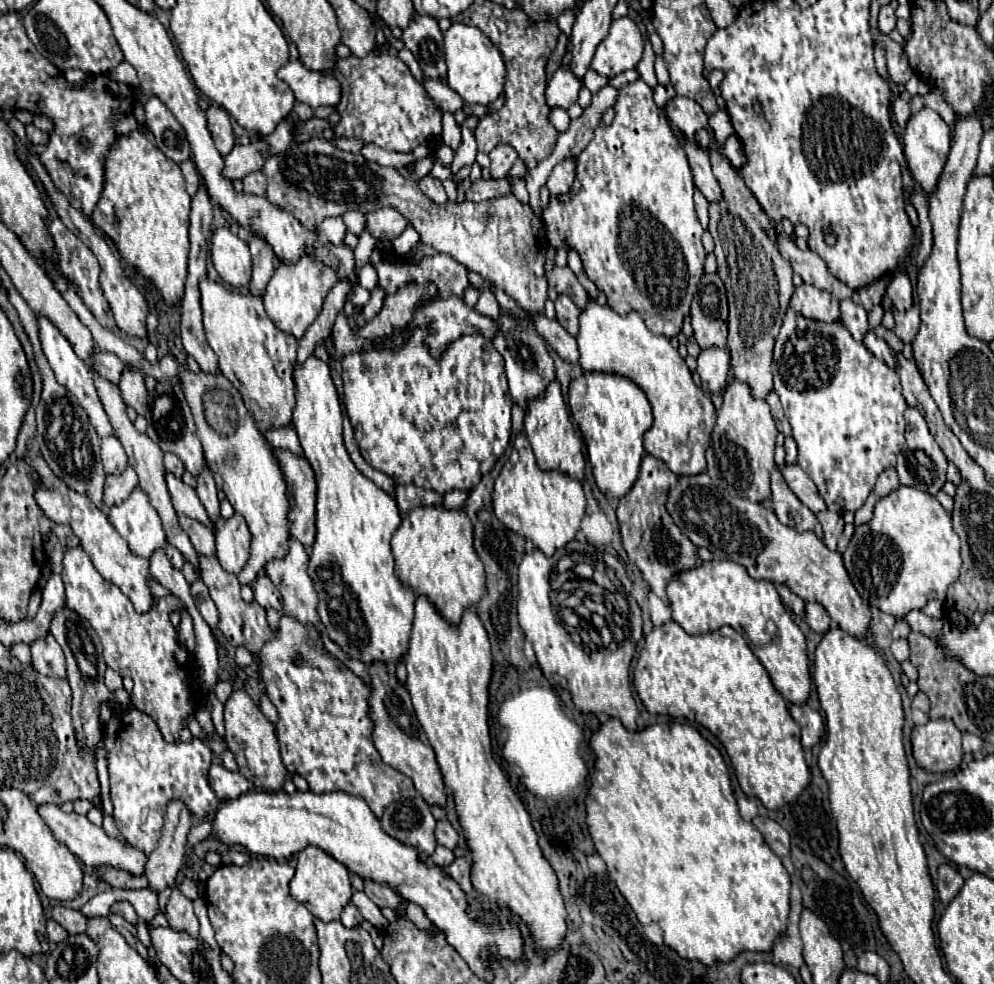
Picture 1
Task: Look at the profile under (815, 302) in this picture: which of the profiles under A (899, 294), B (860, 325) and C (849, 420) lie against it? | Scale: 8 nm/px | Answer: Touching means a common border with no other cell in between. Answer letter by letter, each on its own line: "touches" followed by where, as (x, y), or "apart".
A: apart
B: touches (839, 310)
C: touches (811, 318)

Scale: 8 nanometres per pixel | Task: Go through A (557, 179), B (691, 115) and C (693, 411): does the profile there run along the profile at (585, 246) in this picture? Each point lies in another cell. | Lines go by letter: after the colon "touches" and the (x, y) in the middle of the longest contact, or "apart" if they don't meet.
A: touches (576, 166)
B: touches (668, 119)
C: touches (650, 330)

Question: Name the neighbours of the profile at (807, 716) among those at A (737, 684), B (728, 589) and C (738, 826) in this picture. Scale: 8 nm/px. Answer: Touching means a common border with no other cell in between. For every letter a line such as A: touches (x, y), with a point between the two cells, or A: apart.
A: touches (797, 724)
B: touches (797, 703)
C: apart

